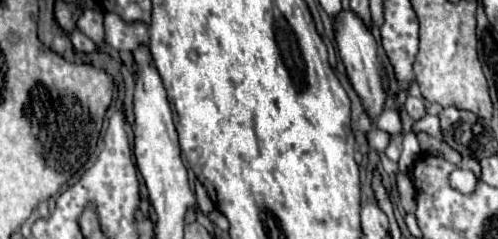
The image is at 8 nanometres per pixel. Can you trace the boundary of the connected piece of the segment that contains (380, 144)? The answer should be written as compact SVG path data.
M374 128L372 132L368 132L368 142L370 142L370 146L376 148L378 152L384 152L388 140L390 140L390 136L388 136L388 134L382 134L378 128Z

